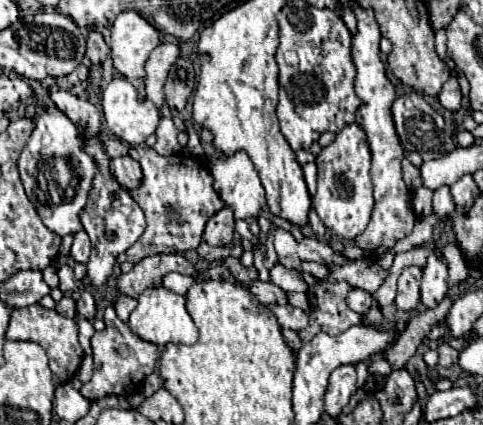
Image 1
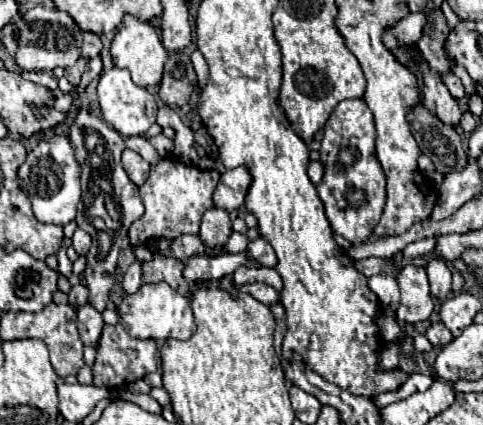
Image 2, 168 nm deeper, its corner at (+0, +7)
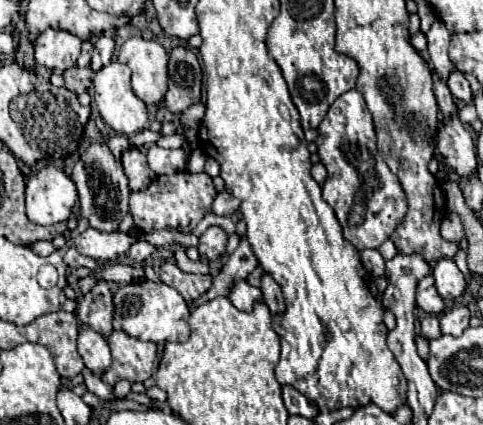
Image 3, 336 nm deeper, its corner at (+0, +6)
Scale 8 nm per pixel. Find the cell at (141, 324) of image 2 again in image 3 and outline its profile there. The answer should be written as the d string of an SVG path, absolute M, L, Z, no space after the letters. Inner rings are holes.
M139 281L119 287L113 297L115 319L121 323L121 329L141 341L167 343L167 341L187 341L189 339L189 307L177 289L163 283Z

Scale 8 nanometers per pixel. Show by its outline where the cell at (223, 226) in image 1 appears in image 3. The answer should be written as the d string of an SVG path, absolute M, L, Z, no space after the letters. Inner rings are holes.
M209 227L201 237L199 237L199 253L201 259L207 261L217 261L225 255L227 247L227 233L221 227Z

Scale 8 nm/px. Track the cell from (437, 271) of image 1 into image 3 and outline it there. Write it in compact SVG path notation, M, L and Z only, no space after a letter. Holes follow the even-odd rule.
M439 259L433 267L433 277L435 277L437 291L445 301L457 299L467 287L467 283L453 259Z

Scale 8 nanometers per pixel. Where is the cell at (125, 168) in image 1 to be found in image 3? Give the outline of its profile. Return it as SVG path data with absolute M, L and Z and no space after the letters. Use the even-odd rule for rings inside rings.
M129 149L123 153L121 157L123 163L123 171L129 177L129 187L131 191L139 191L145 189L147 185L151 185L151 181L157 177L155 173L151 173L145 153L139 149Z

